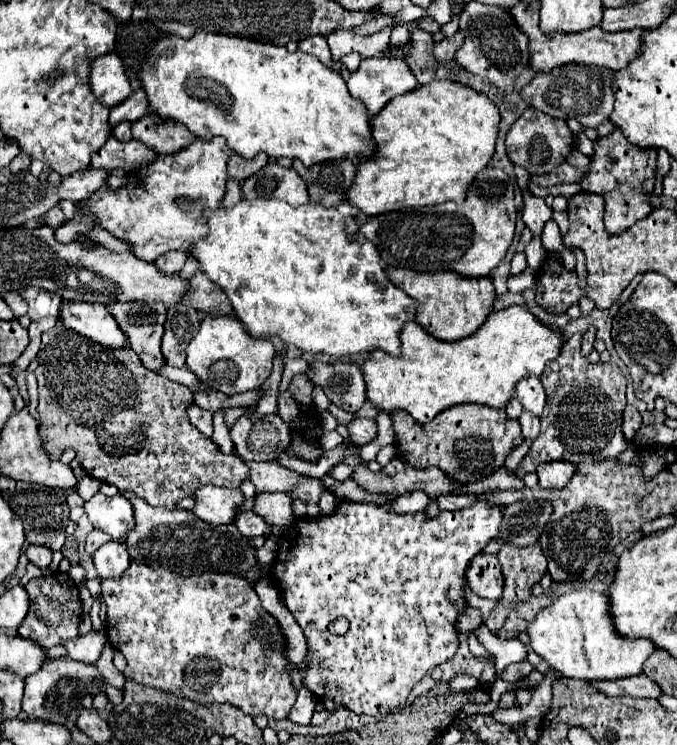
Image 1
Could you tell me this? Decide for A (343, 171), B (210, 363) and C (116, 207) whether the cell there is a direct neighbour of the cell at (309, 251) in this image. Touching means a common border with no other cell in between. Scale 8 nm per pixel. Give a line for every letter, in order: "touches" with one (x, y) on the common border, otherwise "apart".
A: touches (322, 205)
B: touches (260, 337)
C: touches (205, 226)

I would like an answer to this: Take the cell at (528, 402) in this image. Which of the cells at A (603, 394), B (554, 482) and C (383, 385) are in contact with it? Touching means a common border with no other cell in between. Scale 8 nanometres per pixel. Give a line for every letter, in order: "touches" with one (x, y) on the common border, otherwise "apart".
A: touches (545, 394)
B: apart
C: touches (523, 378)

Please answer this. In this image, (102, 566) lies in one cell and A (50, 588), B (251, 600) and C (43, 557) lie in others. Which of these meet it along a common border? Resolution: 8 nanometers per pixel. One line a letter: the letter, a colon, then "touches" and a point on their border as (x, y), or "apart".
A: apart
B: touches (120, 575)
C: apart

